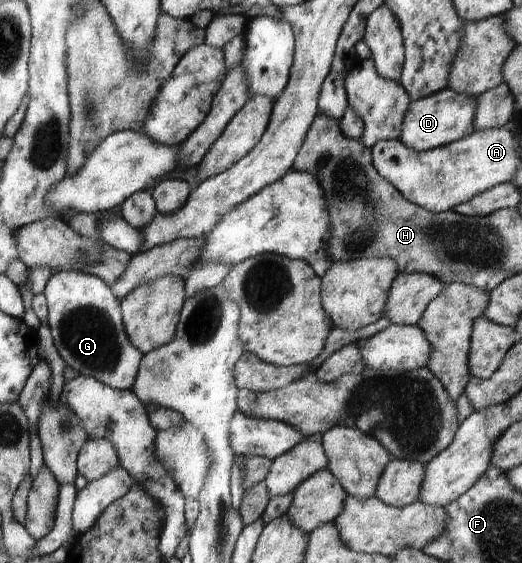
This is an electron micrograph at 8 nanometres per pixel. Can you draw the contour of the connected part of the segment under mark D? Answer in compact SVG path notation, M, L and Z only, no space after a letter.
M445 88L425 98L411 101L409 111L402 126L402 143L418 151L428 151L468 137L477 129L475 119L479 101L476 96L462 94L454 89Z

